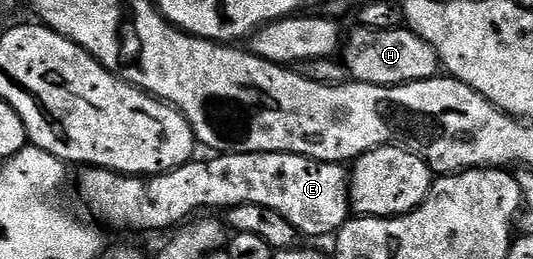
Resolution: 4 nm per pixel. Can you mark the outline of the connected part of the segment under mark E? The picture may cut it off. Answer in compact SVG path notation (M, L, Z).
M281 152L216 153L208 162L199 161L186 162L181 168L164 174L118 174L112 170L87 168L82 171L84 174L79 178L79 198L87 205L92 219L100 218L100 220L95 220L102 223L104 227L116 226L119 230L168 229L167 231L170 231L200 212L215 212L218 206L230 208L241 204L261 204L261 208L273 208L273 212L285 216L285 220L293 224L293 228L299 235L307 237L308 234L311 238L323 238L326 234L338 235L340 228L348 222L349 215L352 213L349 197L349 170L346 165Z

